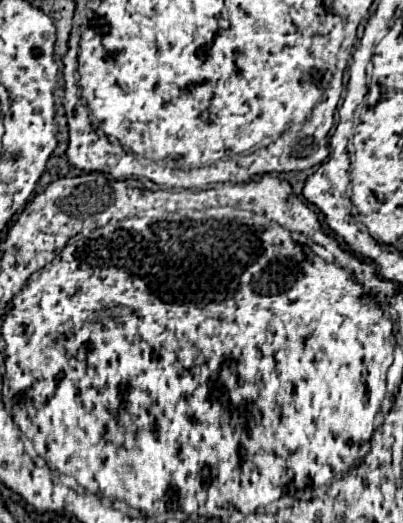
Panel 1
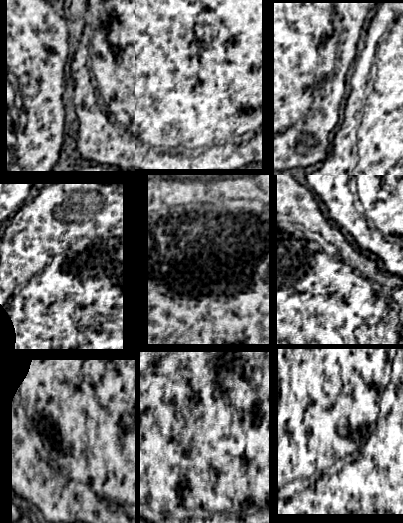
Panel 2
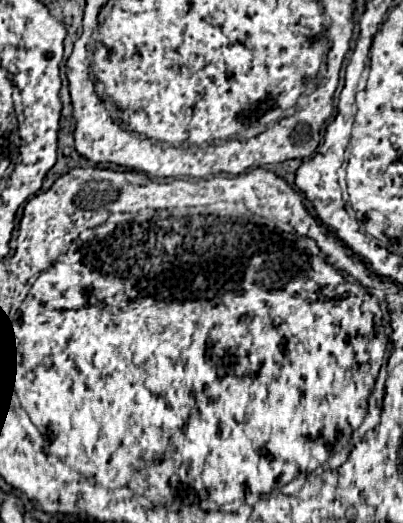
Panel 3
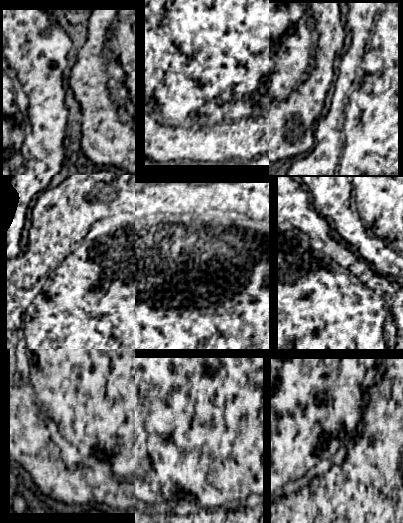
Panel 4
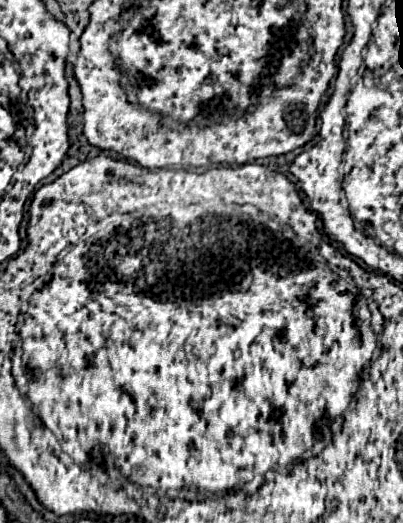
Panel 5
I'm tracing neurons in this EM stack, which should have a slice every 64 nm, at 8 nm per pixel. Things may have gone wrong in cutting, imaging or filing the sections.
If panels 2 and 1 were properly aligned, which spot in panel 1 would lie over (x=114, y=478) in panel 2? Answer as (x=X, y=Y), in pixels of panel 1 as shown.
(x=102, y=467)

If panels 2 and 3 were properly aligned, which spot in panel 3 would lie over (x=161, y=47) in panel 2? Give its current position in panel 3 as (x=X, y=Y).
(x=168, y=53)

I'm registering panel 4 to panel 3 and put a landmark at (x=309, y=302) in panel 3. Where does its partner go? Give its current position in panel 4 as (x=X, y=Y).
(x=317, y=304)

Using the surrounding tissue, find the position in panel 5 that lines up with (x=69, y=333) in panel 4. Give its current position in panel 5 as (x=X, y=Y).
(x=63, y=333)

